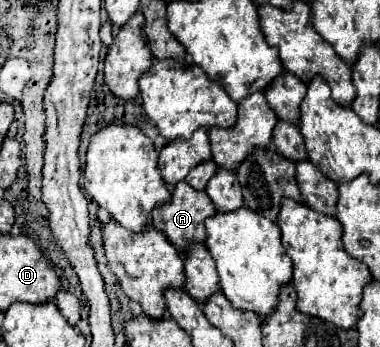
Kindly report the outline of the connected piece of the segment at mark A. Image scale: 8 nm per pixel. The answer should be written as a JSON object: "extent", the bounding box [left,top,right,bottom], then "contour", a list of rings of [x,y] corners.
{"extent":[152,180,216,252],"contour":[[[184,180],[178,182],[172,190],[172,198],[166,204],[160,204],[154,208],[152,212],[152,226],[156,226],[158,230],[162,230],[168,240],[180,250],[184,252],[188,248],[188,244],[194,242],[204,242],[206,238],[206,230],[204,230],[204,220],[208,216],[212,216],[216,212],[212,200],[208,198],[208,194],[204,190],[192,190],[192,186],[188,186]]]}

